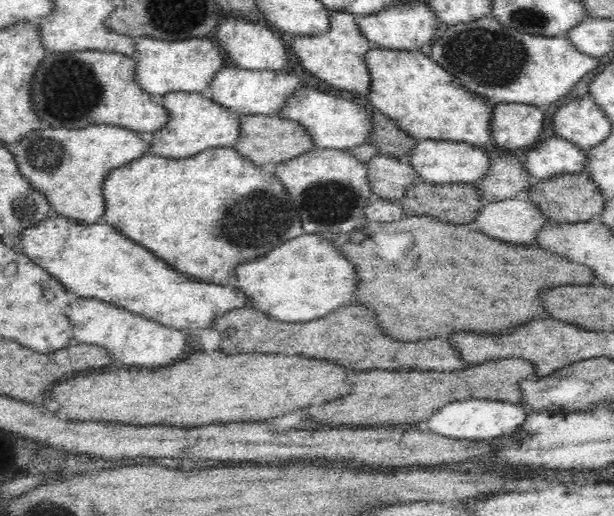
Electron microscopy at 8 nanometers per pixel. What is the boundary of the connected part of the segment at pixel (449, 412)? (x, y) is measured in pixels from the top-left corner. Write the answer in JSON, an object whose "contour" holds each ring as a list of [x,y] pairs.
{"contour":[[[474,398],[471,400],[460,400],[446,404],[440,412],[436,412],[428,420],[428,428],[432,432],[444,434],[444,436],[454,436],[454,438],[470,438],[470,440],[484,440],[484,438],[494,438],[494,436],[504,436],[514,432],[525,423],[530,412],[522,404],[514,404],[509,401],[485,400]]]}

